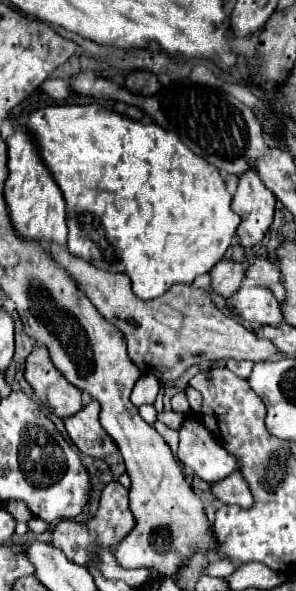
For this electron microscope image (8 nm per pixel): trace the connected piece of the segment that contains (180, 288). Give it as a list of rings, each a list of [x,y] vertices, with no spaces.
[[[51,244],[49,254],[57,264],[65,268],[65,272],[75,280],[77,288],[85,292],[85,296],[95,304],[95,308],[99,308],[99,312],[123,332],[129,348],[129,358],[141,370],[141,374],[153,374],[159,382],[173,382],[183,376],[187,368],[195,364],[203,366],[219,358],[265,362],[279,354],[273,342],[257,338],[255,332],[247,330],[241,322],[223,314],[213,304],[209,290],[199,290],[189,284],[175,284],[159,298],[141,300],[133,294],[127,274],[95,268],[89,260],[77,258],[67,248],[57,244]]]

